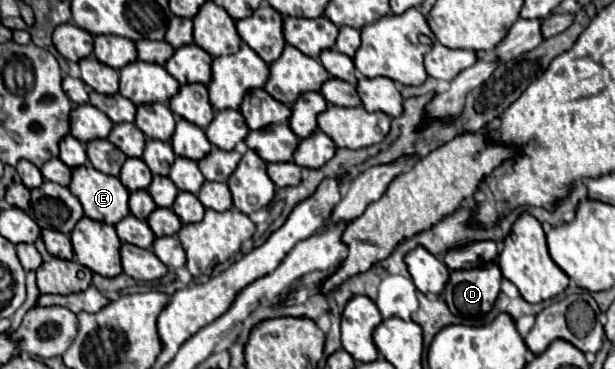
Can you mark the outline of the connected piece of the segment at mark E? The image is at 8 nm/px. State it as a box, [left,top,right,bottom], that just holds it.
[69,163,129,225]

